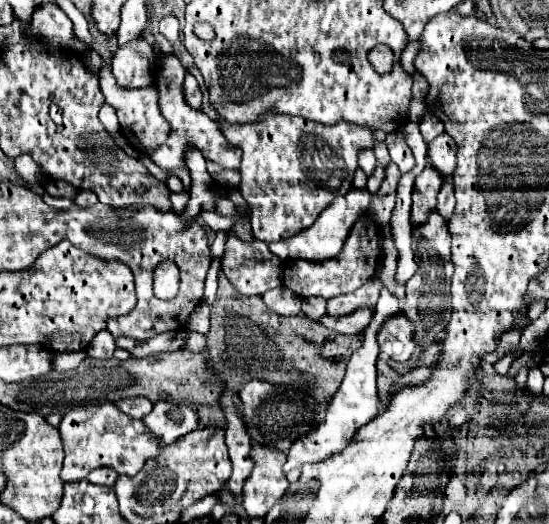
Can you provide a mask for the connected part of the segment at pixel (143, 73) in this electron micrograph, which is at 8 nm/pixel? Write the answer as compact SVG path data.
M137 37L113 53L113 75L121 87L143 88L153 84L155 68L152 46Z

